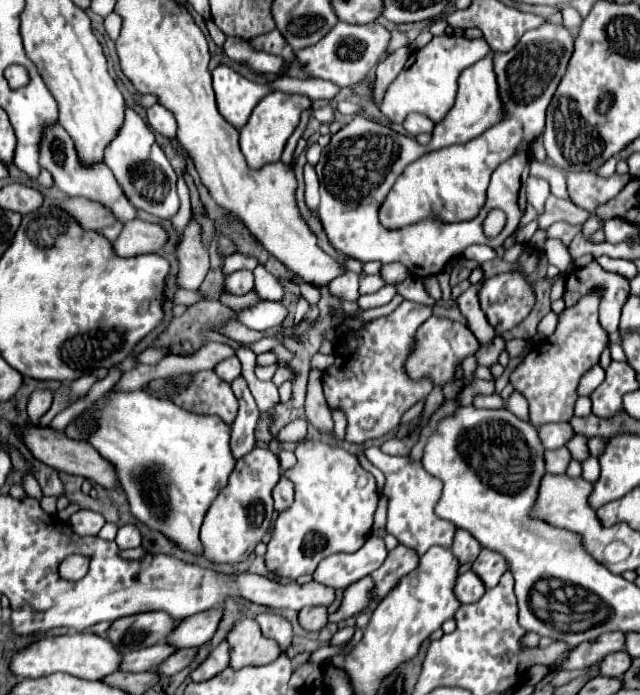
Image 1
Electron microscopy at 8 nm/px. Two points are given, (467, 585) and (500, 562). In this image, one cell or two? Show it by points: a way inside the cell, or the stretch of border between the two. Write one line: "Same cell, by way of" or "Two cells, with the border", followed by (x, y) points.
Two cells, with the border (472, 569), (478, 574), (478, 577), (482, 579), (484, 585), (487, 588)

